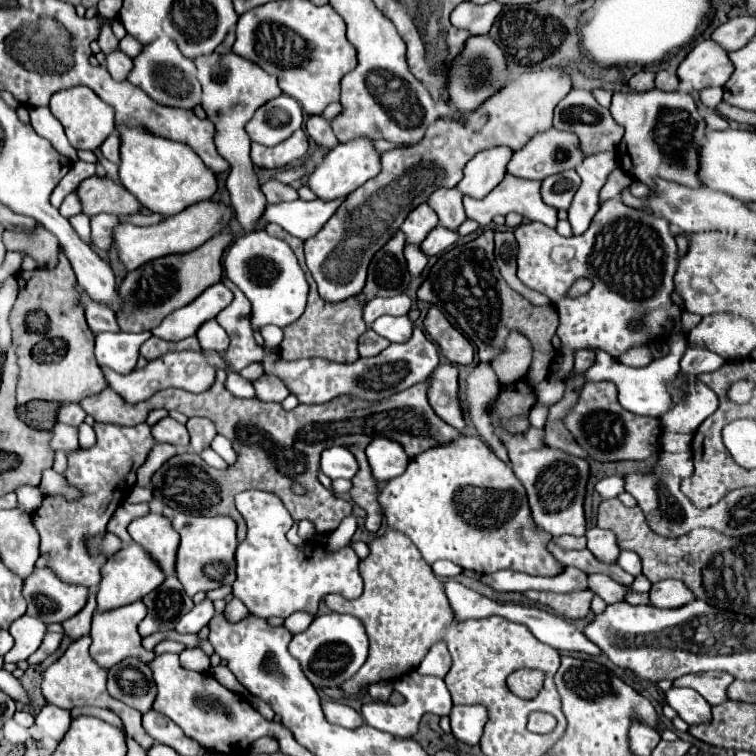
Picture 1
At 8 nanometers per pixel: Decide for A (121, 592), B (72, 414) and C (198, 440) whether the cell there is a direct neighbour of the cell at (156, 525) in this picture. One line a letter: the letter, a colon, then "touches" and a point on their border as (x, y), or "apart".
A: touches (151, 556)
B: apart
C: apart

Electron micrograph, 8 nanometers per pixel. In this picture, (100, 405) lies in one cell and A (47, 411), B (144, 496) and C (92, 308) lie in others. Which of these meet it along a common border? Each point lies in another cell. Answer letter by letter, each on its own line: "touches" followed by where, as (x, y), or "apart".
A: apart
B: touches (152, 492)
C: apart

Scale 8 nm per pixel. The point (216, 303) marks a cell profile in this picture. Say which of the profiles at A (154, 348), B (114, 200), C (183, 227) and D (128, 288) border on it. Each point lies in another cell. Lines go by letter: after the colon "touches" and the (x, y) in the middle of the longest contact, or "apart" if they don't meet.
A: touches (159, 338)
B: apart
C: apart
D: touches (185, 305)

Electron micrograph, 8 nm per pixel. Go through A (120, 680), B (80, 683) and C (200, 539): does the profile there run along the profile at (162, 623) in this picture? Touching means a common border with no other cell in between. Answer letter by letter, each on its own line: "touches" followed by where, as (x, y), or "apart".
A: apart
B: apart
C: touches (182, 586)

